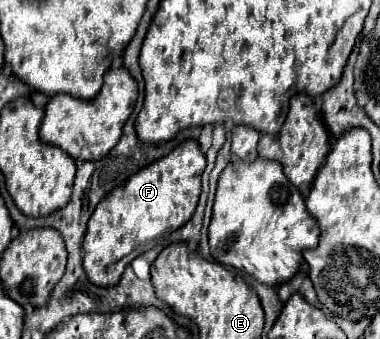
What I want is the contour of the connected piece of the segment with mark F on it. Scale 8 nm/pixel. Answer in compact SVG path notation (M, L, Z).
M187 140L165 158L149 164L129 178L125 186L109 192L89 218L83 240L83 268L91 284L115 286L123 270L143 252L143 246L181 228L195 212L201 194L205 156L197 140Z

